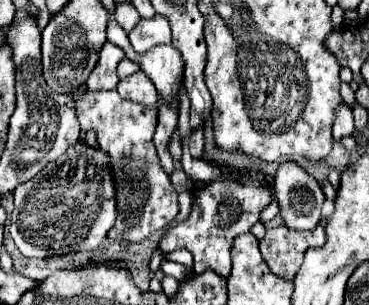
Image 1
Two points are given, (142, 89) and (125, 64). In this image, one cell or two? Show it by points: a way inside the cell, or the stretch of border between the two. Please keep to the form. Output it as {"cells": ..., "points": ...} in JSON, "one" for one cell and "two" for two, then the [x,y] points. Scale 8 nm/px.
{"cells":"two","points":[[120,80],[126,79],[126,77],[130,77],[130,75],[133,75],[134,73],[136,73],[136,71],[140,70]]}

